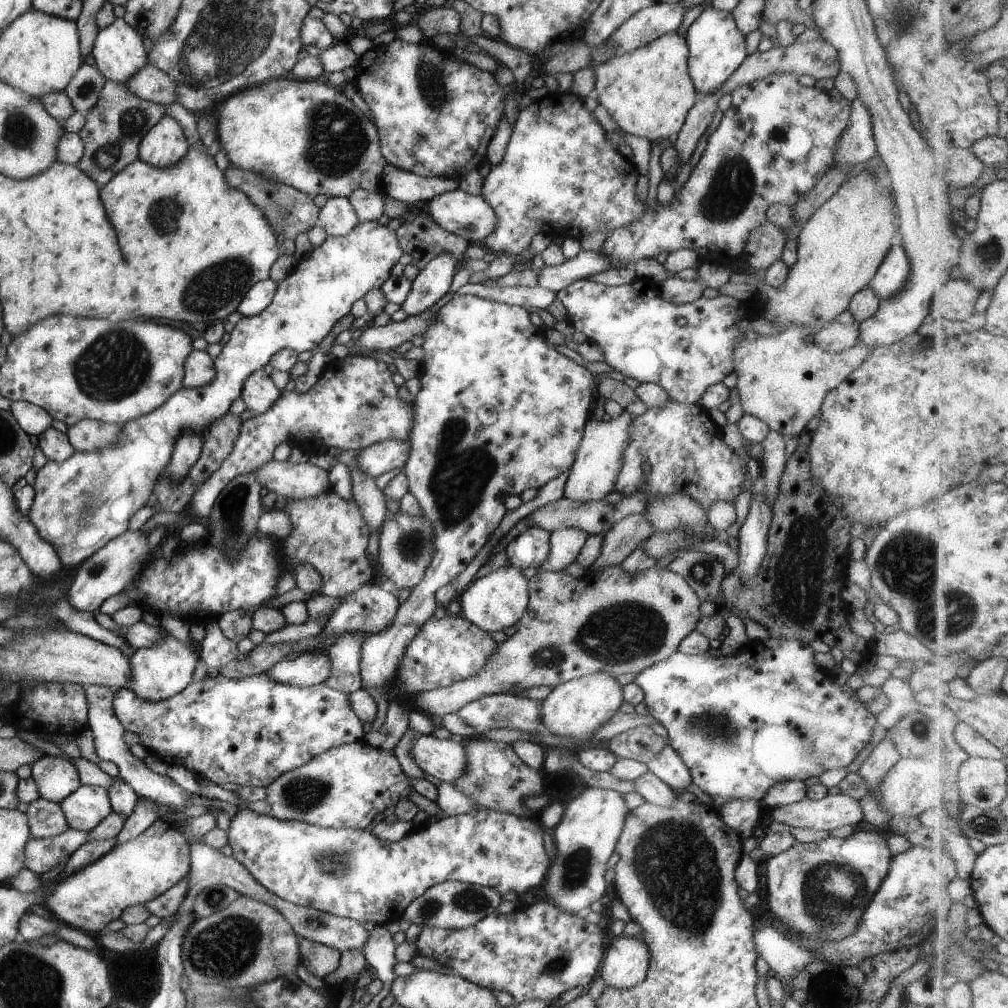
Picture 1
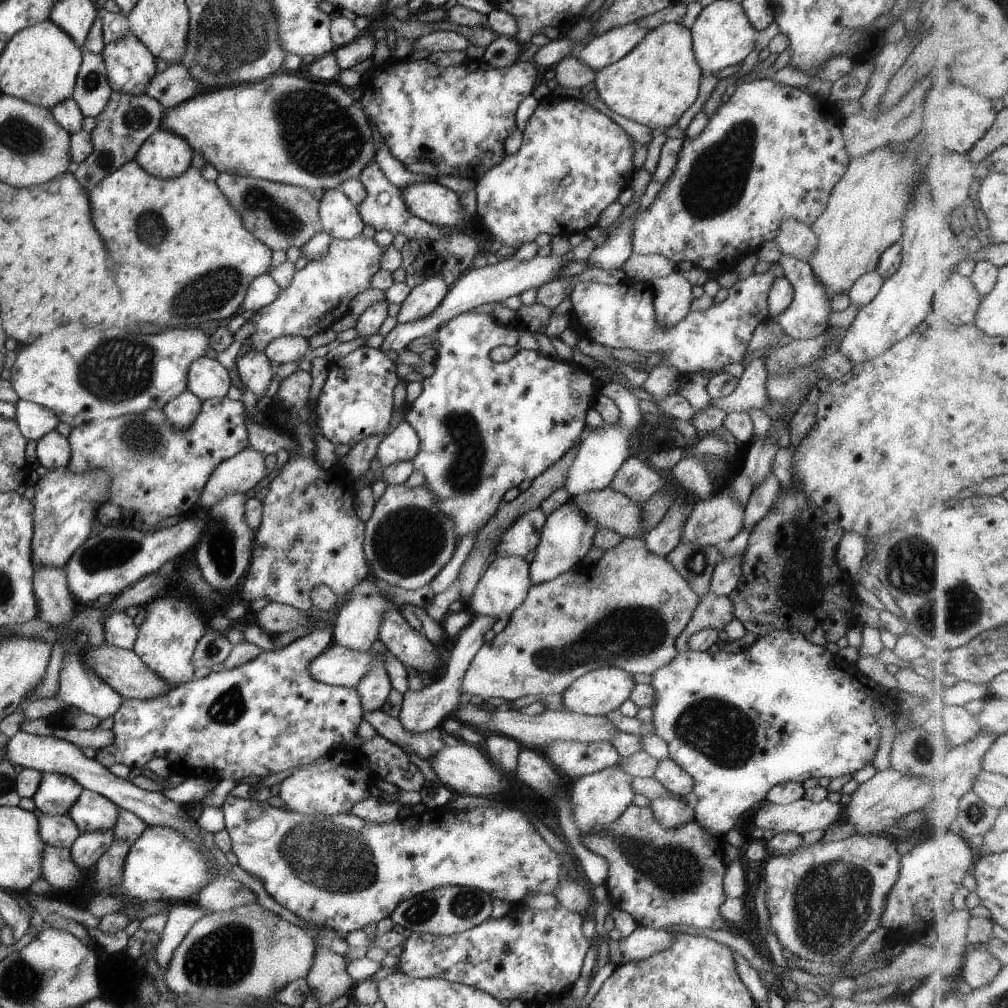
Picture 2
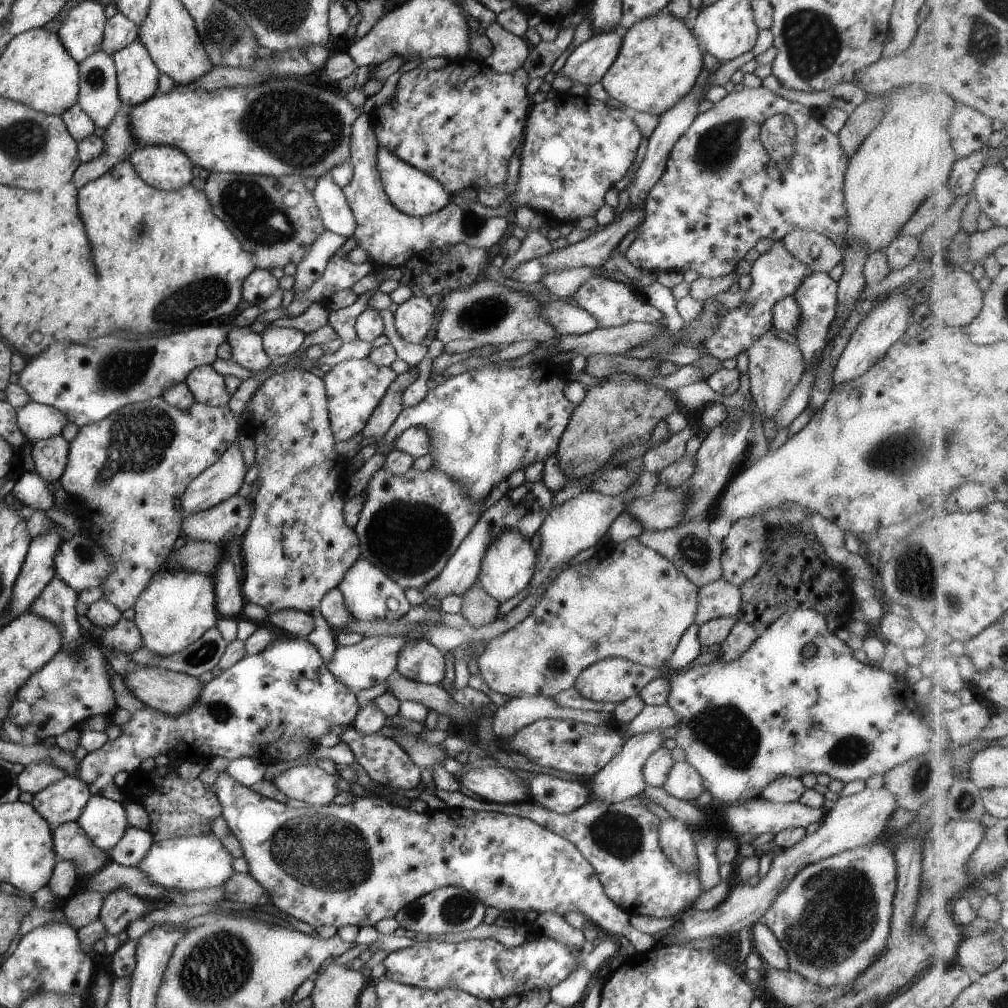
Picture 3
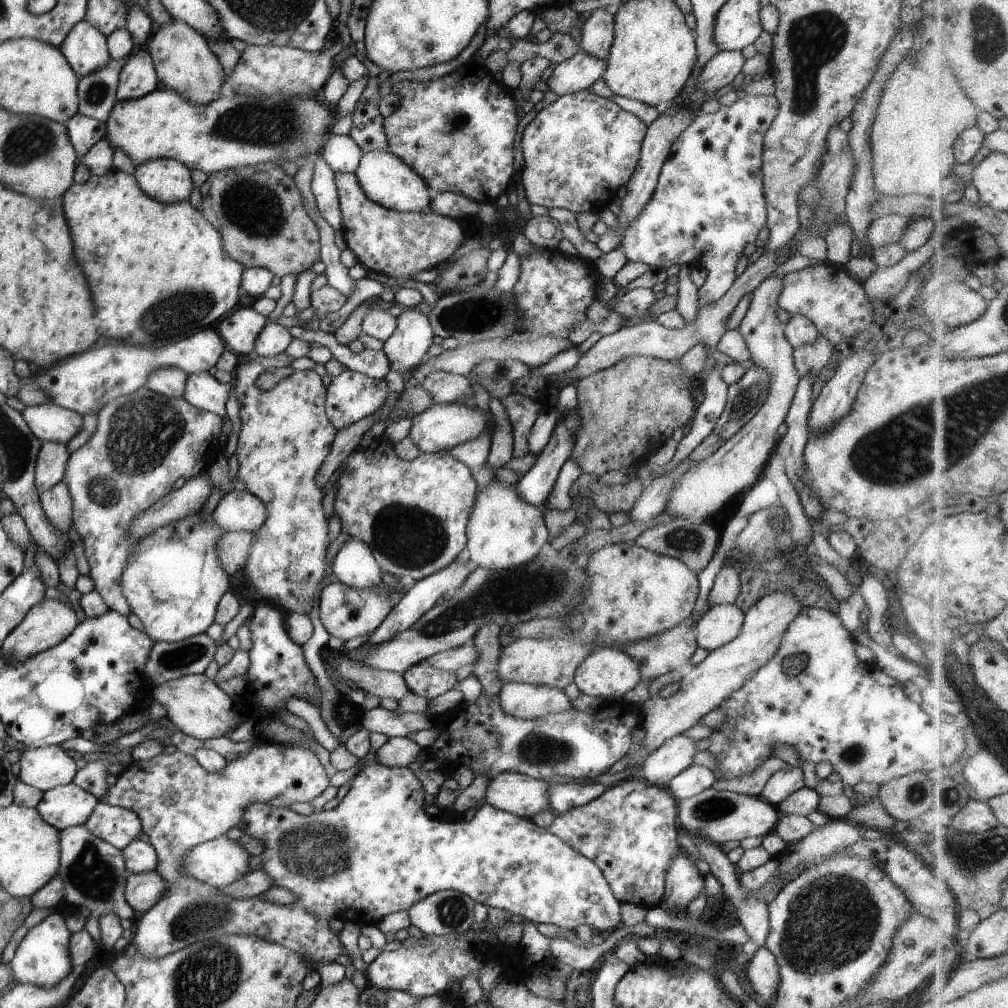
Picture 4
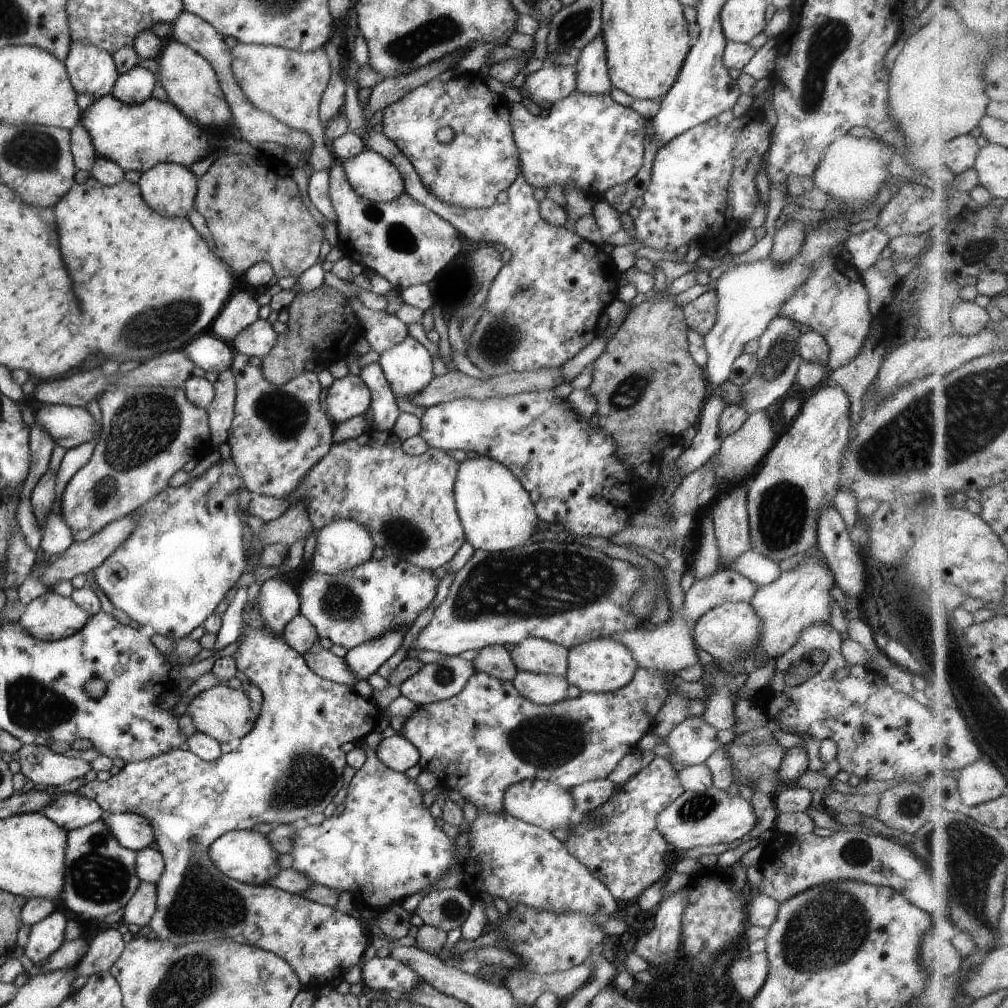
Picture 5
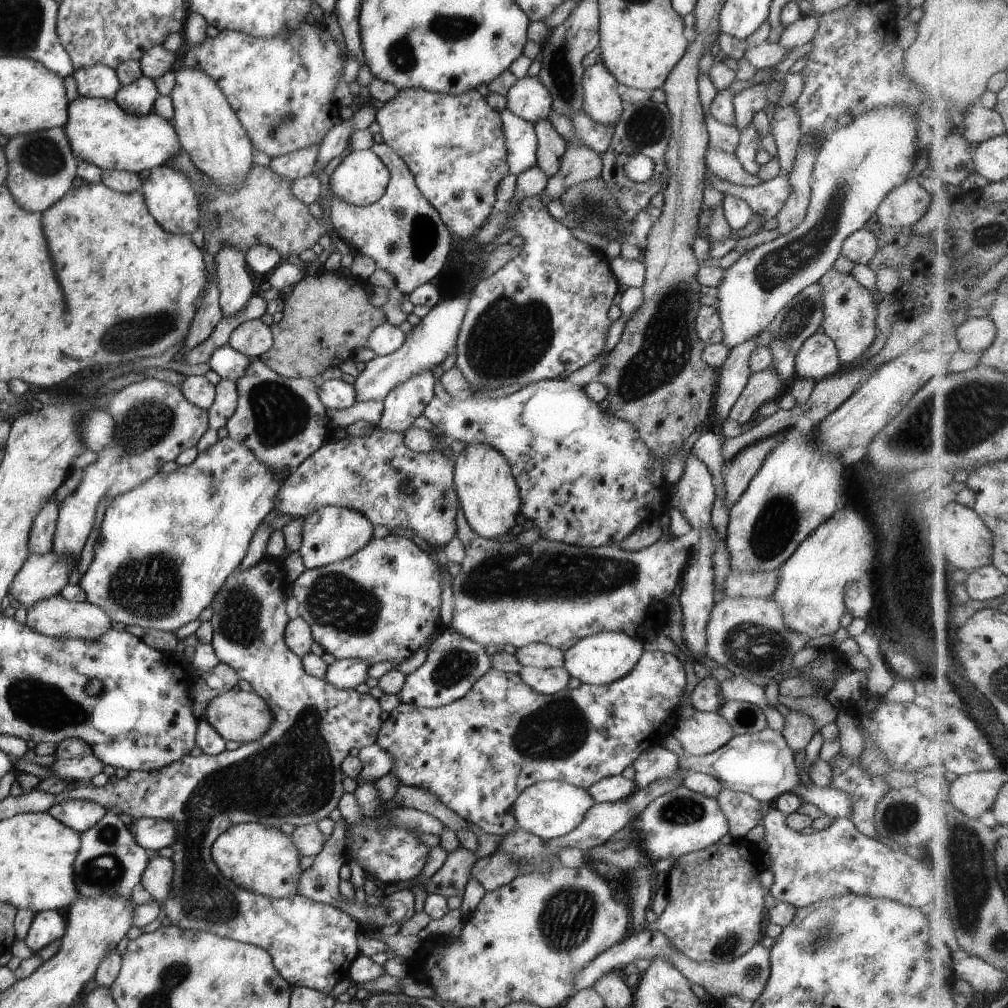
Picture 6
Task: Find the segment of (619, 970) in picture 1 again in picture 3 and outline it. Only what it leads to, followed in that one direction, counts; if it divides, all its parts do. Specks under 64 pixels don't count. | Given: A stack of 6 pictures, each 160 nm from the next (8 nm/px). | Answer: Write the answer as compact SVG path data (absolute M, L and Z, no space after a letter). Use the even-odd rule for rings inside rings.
M883 786L879 789L864 788L860 792L839 798L834 803L833 808L827 811L823 822L815 831L806 834L795 844L781 849L778 854L774 855L767 874L757 880L755 885L738 884L729 888L725 899L712 909L682 914L678 918L681 929L671 936L679 940L703 939L711 936L727 940L744 926L750 928L769 908L778 890L785 886L790 878L797 874L797 871L844 850L872 843L883 832L885 821L893 809L897 808L893 795Z

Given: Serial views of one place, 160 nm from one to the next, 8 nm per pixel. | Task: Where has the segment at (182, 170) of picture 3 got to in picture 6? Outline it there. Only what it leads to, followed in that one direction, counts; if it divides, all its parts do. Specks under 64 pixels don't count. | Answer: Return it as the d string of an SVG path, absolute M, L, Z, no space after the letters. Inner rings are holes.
M166 164L159 165L142 181L139 191L149 214L164 231L172 235L189 235L194 228L199 226L198 198L193 192L190 180L181 171L173 170Z

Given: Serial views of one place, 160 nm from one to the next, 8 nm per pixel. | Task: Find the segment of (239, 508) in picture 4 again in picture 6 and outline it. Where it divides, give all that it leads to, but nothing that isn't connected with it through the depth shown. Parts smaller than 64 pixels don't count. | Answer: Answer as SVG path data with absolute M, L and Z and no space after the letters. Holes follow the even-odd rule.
M373 427L368 436L345 436L336 443L325 440L283 479L273 499L272 510L281 515L304 517L325 505L347 507L364 514L373 524L386 526L388 530L400 526L407 528L433 550L436 546L443 548L457 530L455 515L458 498L452 481L454 459L445 458L436 450L426 453L413 452L403 444L402 436L402 433L382 431Z

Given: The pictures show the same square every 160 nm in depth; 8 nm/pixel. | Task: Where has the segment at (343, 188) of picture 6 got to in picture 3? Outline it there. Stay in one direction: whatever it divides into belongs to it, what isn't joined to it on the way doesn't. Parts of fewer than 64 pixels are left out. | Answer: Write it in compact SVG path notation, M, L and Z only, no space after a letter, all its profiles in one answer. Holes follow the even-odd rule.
M379 147L376 152L376 169L389 202L399 212L412 217L433 216L436 210L450 202L449 195L434 178L399 160L387 149Z

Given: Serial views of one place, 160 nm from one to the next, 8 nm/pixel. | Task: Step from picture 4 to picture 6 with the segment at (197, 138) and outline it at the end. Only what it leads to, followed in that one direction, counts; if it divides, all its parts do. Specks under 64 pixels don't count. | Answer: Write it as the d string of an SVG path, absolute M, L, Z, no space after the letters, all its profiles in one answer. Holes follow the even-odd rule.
M78 96L68 102L67 112L63 128L73 156L101 170L139 173L152 166L163 165L175 153L183 151L172 123L156 116L153 110L145 116L136 117L121 110L113 99Z

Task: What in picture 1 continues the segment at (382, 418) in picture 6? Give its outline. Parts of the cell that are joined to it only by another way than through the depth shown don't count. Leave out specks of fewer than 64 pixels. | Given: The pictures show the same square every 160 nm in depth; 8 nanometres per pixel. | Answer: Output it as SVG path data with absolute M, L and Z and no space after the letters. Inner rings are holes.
M450 253L437 255L410 282L409 292L400 309L407 315L416 315L435 304L450 290L451 279L459 267Z

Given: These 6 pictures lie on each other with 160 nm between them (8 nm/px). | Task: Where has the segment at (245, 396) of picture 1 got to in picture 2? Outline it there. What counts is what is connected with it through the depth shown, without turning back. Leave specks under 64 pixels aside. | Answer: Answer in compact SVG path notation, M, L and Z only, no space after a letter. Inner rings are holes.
M249 349L236 360L238 378L258 399L265 396L265 389L274 375L273 368L269 366L269 359L264 351Z

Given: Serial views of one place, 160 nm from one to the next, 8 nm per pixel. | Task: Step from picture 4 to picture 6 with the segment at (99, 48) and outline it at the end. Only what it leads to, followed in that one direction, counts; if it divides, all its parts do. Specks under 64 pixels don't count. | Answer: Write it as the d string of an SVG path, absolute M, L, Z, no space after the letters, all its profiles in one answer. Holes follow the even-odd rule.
M97 63L81 67L70 76L76 84L78 96L82 97L111 100L121 85L113 69Z

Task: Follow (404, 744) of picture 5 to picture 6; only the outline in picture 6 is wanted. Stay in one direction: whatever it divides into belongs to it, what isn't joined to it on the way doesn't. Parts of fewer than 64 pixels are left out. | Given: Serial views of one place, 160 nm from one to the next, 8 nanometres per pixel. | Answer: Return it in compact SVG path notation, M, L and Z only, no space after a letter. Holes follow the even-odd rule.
M375 742L360 748L357 757L362 764L362 769L355 778L359 785L377 781L389 772L392 765L392 756Z

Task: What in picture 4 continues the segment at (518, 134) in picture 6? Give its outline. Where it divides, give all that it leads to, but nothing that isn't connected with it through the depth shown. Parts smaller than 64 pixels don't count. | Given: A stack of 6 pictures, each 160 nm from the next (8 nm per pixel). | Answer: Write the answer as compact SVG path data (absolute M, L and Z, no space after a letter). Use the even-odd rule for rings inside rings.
M587 89L560 95L554 102L536 112L535 118L521 132L523 164L520 181L525 199L530 204L547 209L561 208L569 212L599 212L619 195L629 181L639 161L640 145L646 134L646 126L633 114L621 110L608 98L600 98Z

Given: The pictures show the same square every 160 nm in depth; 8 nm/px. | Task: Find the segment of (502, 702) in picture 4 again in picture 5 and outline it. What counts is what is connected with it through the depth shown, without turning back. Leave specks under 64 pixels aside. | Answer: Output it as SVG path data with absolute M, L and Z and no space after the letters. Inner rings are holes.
M516 671L512 678L514 689L534 705L548 705L565 696L568 682L564 676Z

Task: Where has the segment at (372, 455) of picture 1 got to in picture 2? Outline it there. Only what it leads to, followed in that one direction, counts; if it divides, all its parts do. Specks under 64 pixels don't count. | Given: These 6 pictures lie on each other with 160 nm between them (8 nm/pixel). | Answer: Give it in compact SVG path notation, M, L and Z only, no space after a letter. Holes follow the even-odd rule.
M401 420L378 444L375 456L383 467L399 461L410 461L417 454L418 446L415 430Z

